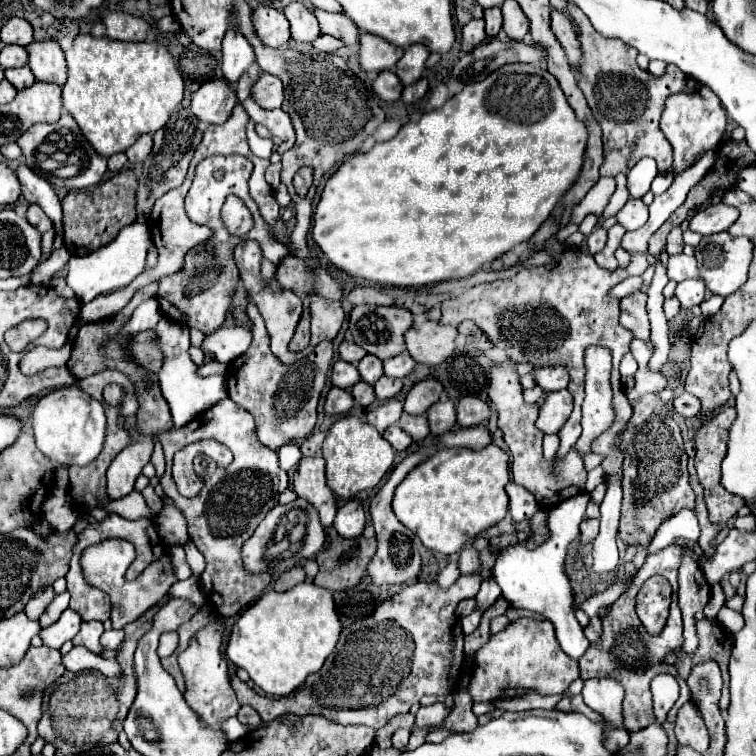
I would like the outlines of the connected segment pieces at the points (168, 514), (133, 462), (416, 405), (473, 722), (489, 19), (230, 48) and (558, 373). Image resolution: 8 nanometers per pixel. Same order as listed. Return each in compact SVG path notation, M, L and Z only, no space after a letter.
M164 496L163 508L156 518L156 526L160 536L168 542L168 544L184 544L188 540L186 534L186 526L182 526L186 520L182 513L172 504L172 500Z
M136 416L128 418L126 428L134 438L134 444L126 446L110 464L106 478L108 478L108 498L110 500L120 500L128 496L134 490L134 482L140 476L142 468L150 462L150 454L154 448L154 438L142 436L134 430Z
M428 378L428 380L420 380L412 386L412 390L406 394L406 400L404 400L404 412L412 414L412 416L418 416L418 414L424 414L442 394L442 384L434 378Z
M454 690L454 710L446 722L452 732L470 732L478 728L478 718L472 714L472 698L466 690Z
M488 8L488 10L484 10L484 20L486 20L486 34L490 38L494 38L500 32L500 28L502 28L500 8Z
M228 30L224 36L224 42L222 42L222 54L224 54L224 58L222 58L224 80L230 86L236 86L242 72L254 62L252 46L240 32Z
M550 366L550 368L536 368L534 370L536 384L544 388L544 392L552 390L564 390L568 386L568 376L566 368L562 366Z

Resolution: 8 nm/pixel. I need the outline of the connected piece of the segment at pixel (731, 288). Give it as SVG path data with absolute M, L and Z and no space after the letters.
M728 232L704 236L700 240L700 244L696 246L696 260L698 260L700 276L706 284L706 288L712 294L720 294L726 298L732 292L736 292L748 278L748 266L752 260L752 244L748 238L744 238L744 236L734 238Z

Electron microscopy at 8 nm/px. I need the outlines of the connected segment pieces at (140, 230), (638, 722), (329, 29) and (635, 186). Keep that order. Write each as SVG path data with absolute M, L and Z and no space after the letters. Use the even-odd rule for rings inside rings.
M134 222L126 228L122 228L120 234L110 244L106 244L104 248L98 248L96 252L90 252L86 256L72 256L68 262L66 282L76 292L76 298L82 304L92 302L98 296L116 292L116 290L128 286L140 272L144 272L146 252L150 246L152 246L150 228L146 224Z
M678 540L674 544L670 544L668 548L652 554L646 558L644 566L630 578L626 592L610 606L608 614L602 618L602 636L596 644L590 644L590 648L586 650L586 654L578 660L580 662L580 672L582 678L612 678L618 680L626 692L624 696L624 704L622 704L622 714L624 714L624 728L628 732L634 730L642 730L646 726L650 726L654 722L654 712L652 712L652 694L650 694L650 682L654 676L658 674L672 674L678 684L680 684L680 698L676 700L674 708L668 712L668 722L676 720L676 712L678 708L690 700L690 690L686 686L686 682L672 673L672 666L664 664L664 656L670 654L672 650L680 648L684 642L683 637L683 620L682 612L678 608L678 564L680 564L680 554L684 546L696 546L696 560L704 562L702 558L702 548L694 542L684 542ZM654 574L664 576L666 580L670 580L674 592L672 592L672 606L670 606L670 616L668 616L668 624L662 628L662 632L658 636L648 634L648 630L640 624L640 618L636 616L634 610L634 598L640 590L640 586Z
M314 10L322 34L330 34L330 36L338 36L344 40L346 46L358 46L358 38L360 38L360 30L358 26L344 14L344 12L324 12L324 10Z
M642 158L630 172L628 172L628 192L632 198L642 198L648 190L650 190L650 184L654 180L654 176L658 174L656 170L656 160L654 158Z

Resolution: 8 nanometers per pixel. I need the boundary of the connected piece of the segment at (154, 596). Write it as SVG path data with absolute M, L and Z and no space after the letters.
M114 538L110 542L88 546L80 558L80 568L82 568L82 574L88 580L88 584L104 591L111 600L114 628L124 628L126 624L134 622L148 608L158 604L168 594L170 586L178 580L174 574L170 552L164 552L164 556L154 560L138 578L128 581L124 578L124 572L128 570L132 560L134 560L134 546L128 540L118 540L118 538Z

